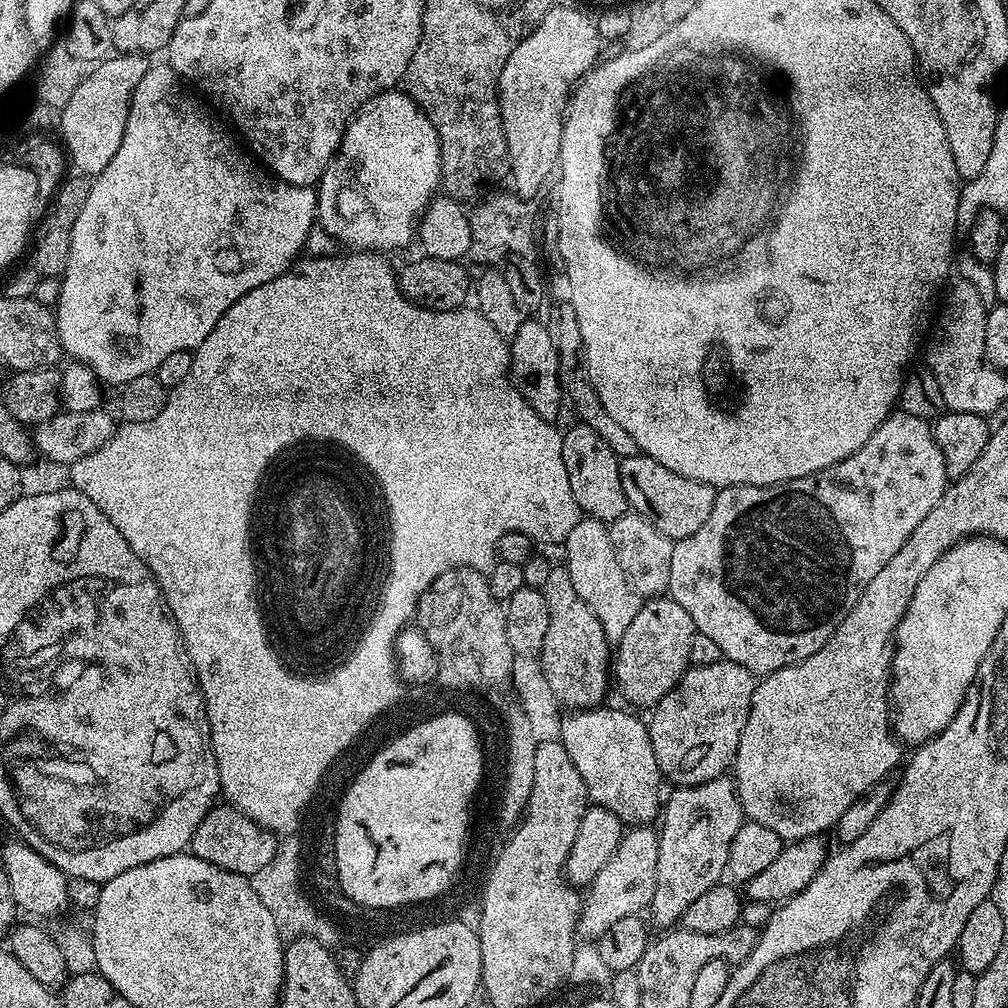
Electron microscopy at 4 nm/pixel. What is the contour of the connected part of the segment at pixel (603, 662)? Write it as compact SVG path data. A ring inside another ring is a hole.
M554 564L542 589L550 608L549 629L538 657L546 679L561 707L573 711L597 708L608 692L612 646L586 602L578 597L565 565Z

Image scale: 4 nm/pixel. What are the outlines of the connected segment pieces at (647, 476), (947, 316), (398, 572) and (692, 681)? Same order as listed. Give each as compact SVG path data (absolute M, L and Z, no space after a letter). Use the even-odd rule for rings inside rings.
M641 454L623 457L620 461L620 473L629 509L646 517L673 542L694 534L694 530L700 529L702 522L710 518L710 510L714 510L717 489L706 482L694 482L694 478L682 478L682 474L666 470L662 462L654 462L654 458L649 456Z
M957 279L952 289L947 289L948 297L940 308L940 317L931 325L932 337L928 340L928 361L926 367L929 372L938 378L938 387L942 390L942 398L947 411L961 412L962 414L978 414L991 417L991 412L996 412L1004 404L1004 376L1001 369L992 367L984 358L984 316L976 316L978 309L978 290L970 286L970 282Z
M352 250L344 255L348 256L316 256L313 260L301 259L278 278L274 278L270 282L266 282L262 286L250 290L250 294L238 298L238 302L234 302L234 306L230 306L230 310L226 310L222 314L222 318L218 318L218 326L214 326L214 330L210 330L210 334L206 334L203 342L192 352L192 369L190 370L190 374L186 374L186 378L182 378L182 382L177 388L169 391L166 406L162 410L162 414L158 414L158 418L150 418L150 422L121 423L110 438L110 442L106 442L106 446L94 450L94 454L88 454L86 458L78 458L78 462L70 465L70 472L72 472L72 480L70 480L71 487L82 494L86 494L86 498L90 498L90 502L94 502L94 506L98 506L98 510L102 510L102 514L106 514L106 518L110 518L110 522L114 522L118 534L122 534L122 538L126 538L126 542L130 542L130 550L137 552L141 558L143 567L145 569L148 567L152 571L153 577L151 576L151 579L154 581L156 587L159 588L160 595L164 597L164 603L168 611L172 613L172 620L178 626L180 637L184 640L186 650L190 654L190 662L196 668L196 677L200 683L200 693L204 695L206 732L210 737L211 759L212 756L216 759L216 769L214 769L214 772L218 777L219 791L222 793L222 796L228 799L225 801L231 807L238 809L242 814L246 814L251 820L258 822L263 828L267 828L273 834L285 833L286 829L292 828L292 823L296 821L296 812L300 812L300 804L304 804L304 800L308 800L308 795L311 794L313 786L316 785L316 776L320 776L320 768L324 768L324 764L328 764L328 756L332 756L332 752L336 752L336 748L340 748L340 744L344 744L344 740L348 740L348 736L352 736L352 732L356 732L356 728L360 728L360 724L364 724L364 720L368 720L368 716L372 716L372 712L376 712L376 708L384 708L384 704L388 704L388 700L392 700L392 695L394 694L392 652L390 651L392 649L392 635L396 633L396 627L402 623L407 612L415 604L419 603L420 596L431 589L432 583L442 573L451 568L473 568L475 572L487 573L488 569L497 561L496 547L498 546L498 538L502 538L502 534L506 534L507 532L521 532L530 537L534 542L540 543L541 540L544 544L559 545L570 534L570 530L574 530L574 526L582 518L578 502L574 502L574 494L570 494L570 478L566 478L566 462L562 462L561 429L556 429L557 425L553 421L543 420L541 416L534 414L530 402L526 402L526 398L522 398L522 394L518 394L518 390L513 386L510 375L509 341L505 337L500 336L498 330L475 307L465 306L463 308L455 308L454 310L446 310L445 312L435 312L429 308L419 308L416 304L412 304L400 293L400 282L397 273L394 271L394 268L392 272L391 266L384 261L387 259L381 253ZM296 436L324 436L330 442L334 442L346 451L351 452L376 477L376 483L380 485L380 491L384 494L386 515L390 525L388 570L376 611L368 627L365 628L363 636L360 637L356 647L353 648L351 656L340 667L332 669L327 674L313 674L310 676L298 676L295 672L289 672L282 662L272 660L272 652L268 652L268 647L264 644L264 636L260 636L260 624L256 620L256 608L252 608L252 568L248 568L248 548L244 548L244 519L248 516L248 496L252 496L252 484L256 484L256 476L260 476L260 468L264 468L264 460L268 460L268 456L272 456L272 452L276 452L276 448L280 448L280 444L288 444L288 440L296 440Z
M721 659L710 666L692 666L684 676L651 709L652 720L647 721L650 746L654 746L654 758L658 758L660 775L672 786L689 788L702 782L719 780L733 767L740 741L740 731L746 726L752 695L758 683L746 666L738 666L732 660Z

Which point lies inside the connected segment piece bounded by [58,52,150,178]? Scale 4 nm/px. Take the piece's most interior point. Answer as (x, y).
(93, 120)

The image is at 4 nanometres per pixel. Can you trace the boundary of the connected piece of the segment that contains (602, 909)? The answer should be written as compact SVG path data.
M632 826L625 831L614 858L610 858L610 862L602 866L598 878L587 885L580 911L581 933L593 932L593 937L598 938L607 928L614 926L614 922L643 913L651 905L656 889L659 841L657 829L652 826Z

